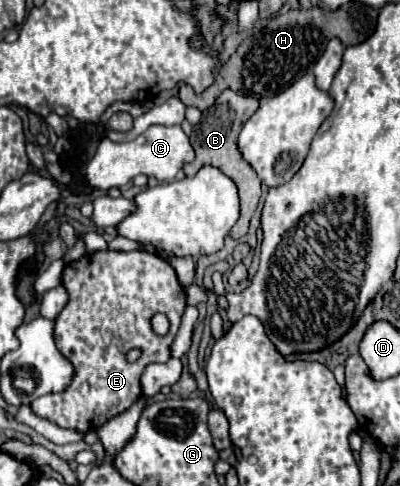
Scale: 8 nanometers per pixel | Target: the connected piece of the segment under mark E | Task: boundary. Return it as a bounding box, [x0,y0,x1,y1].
[30,250,186,432]

